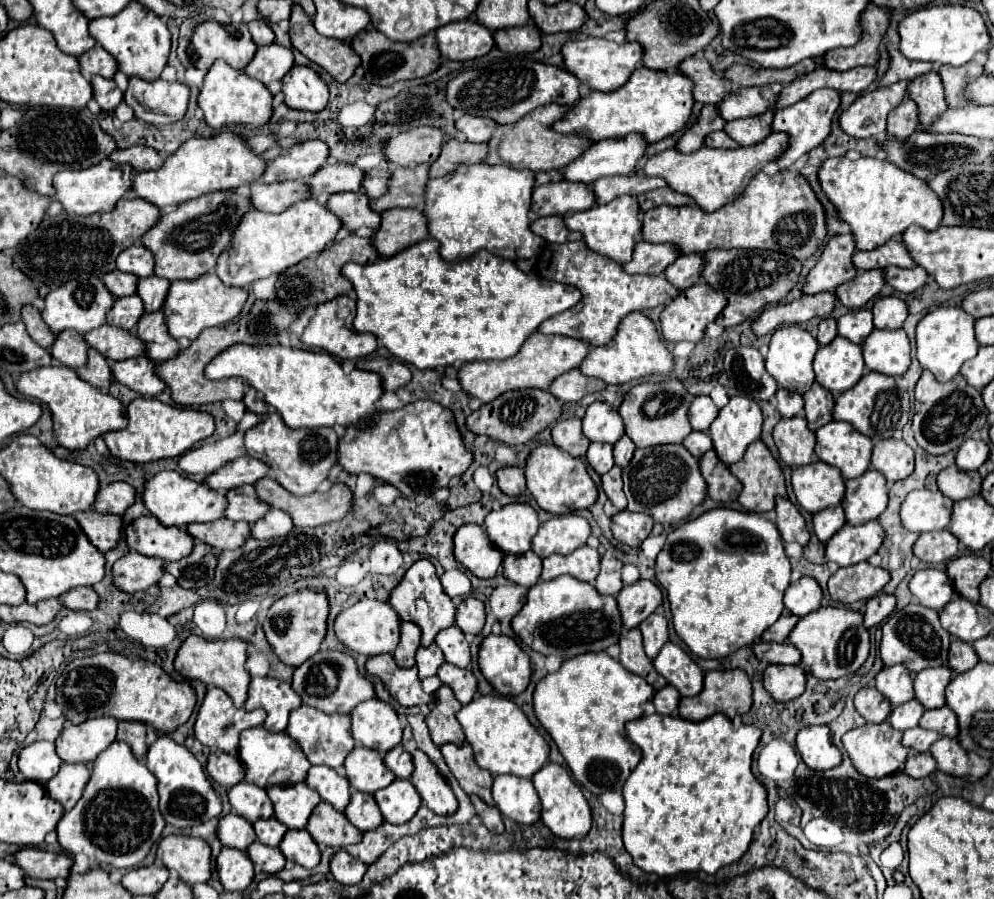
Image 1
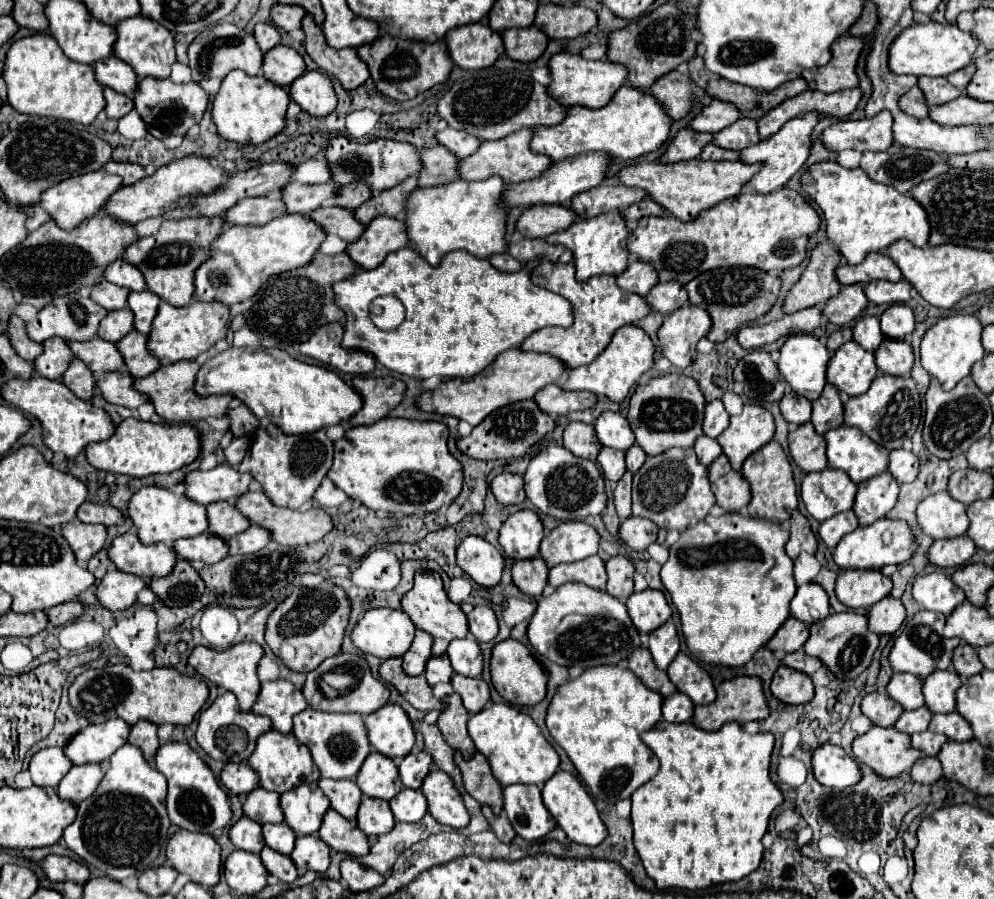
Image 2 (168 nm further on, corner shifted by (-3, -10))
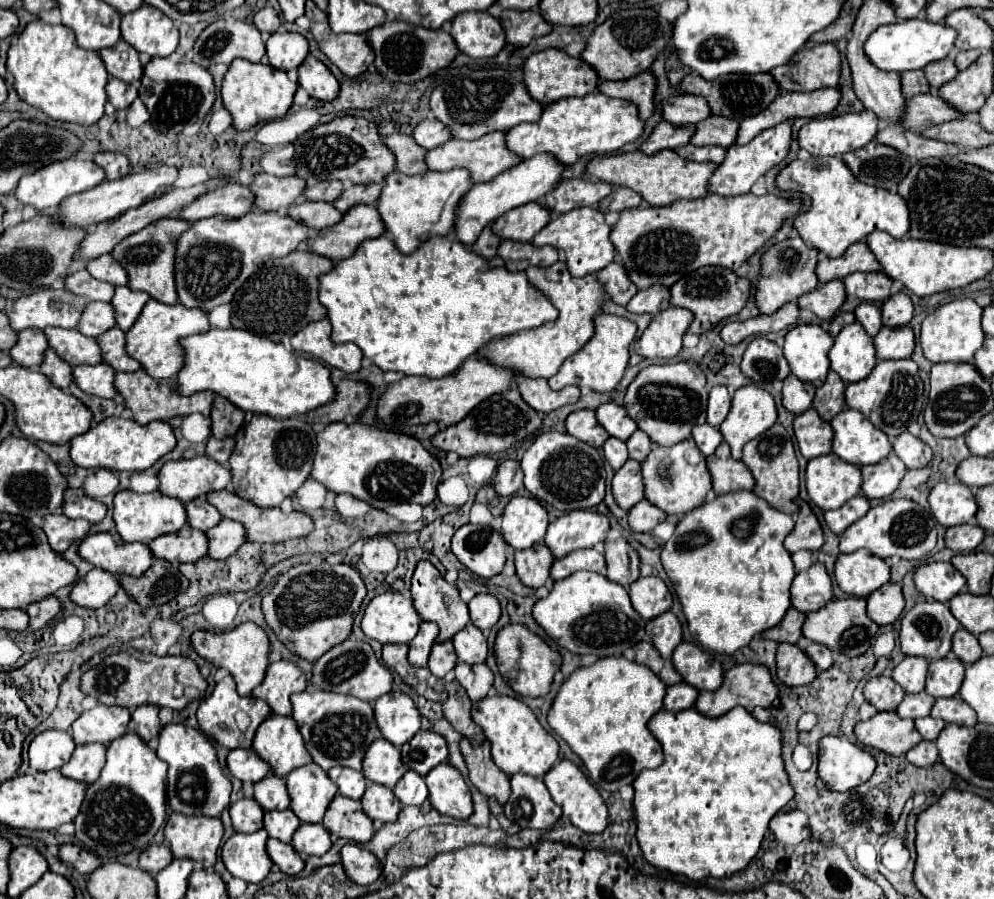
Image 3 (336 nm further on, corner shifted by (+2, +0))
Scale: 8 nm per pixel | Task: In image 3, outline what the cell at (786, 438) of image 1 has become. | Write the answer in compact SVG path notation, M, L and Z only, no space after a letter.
M813 408L795 416L793 432L797 438L799 450L807 460L823 456L823 454L831 454L833 430L831 430L829 422L821 420Z

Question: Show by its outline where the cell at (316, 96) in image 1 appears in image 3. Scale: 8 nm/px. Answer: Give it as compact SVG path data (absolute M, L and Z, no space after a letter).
M307 56L299 66L299 86L307 90L307 94L319 102L329 102L339 92L339 82L331 74L331 70L317 58Z

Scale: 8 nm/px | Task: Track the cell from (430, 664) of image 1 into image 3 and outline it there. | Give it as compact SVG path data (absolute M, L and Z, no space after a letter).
M443 642L443 644L433 644L431 656L429 656L429 670L433 676L443 678L447 672L451 672L457 664L457 656L453 654L453 644Z

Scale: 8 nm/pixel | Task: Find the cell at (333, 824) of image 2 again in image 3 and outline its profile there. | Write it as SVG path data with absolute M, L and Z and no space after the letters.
M335 796L323 816L323 826L339 838L353 840L357 844L369 842L373 838L375 828L369 816L363 814L361 802L345 798L345 796Z

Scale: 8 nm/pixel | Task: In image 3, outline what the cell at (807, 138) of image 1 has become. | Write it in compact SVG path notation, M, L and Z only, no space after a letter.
M785 120L761 134L757 134L749 144L745 146L737 146L733 144L727 150L725 160L719 164L719 168L715 170L715 174L711 176L709 182L709 190L717 192L721 196L735 196L735 194L745 194L751 190L751 186L757 182L757 178L761 178L765 172L769 172L773 166L781 164L791 148L791 120Z

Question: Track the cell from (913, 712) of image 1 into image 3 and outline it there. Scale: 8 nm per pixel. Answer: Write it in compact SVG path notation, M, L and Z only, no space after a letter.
M927 692L907 694L907 696L903 698L903 702L899 704L897 714L899 714L901 718L913 718L913 720L925 718L925 716L929 716L929 710L931 710L933 702L935 702L935 698L929 696Z

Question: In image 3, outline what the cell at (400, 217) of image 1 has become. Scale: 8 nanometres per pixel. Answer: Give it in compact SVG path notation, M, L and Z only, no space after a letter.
M353 206L343 214L343 220L331 228L319 232L317 238L309 240L309 250L339 262L351 258L361 242L385 234L385 224L377 208Z

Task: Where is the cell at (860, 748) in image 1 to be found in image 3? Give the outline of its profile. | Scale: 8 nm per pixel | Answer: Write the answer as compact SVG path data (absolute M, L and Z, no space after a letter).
M877 712L873 718L855 726L857 742L891 756L907 754L923 738L917 734L913 720L903 720L895 712Z

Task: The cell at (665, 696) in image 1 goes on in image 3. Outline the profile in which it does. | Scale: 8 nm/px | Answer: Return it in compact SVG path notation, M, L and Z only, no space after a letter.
M679 682L667 688L665 700L663 700L663 708L669 712L679 712L679 710L687 710L693 706L693 702L697 700L699 690L695 690L693 686L689 686L687 682Z

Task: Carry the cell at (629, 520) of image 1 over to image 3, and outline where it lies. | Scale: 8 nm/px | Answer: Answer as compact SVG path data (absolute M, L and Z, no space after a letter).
M641 500L629 510L629 528L633 532L651 532L665 518L667 518L665 512L657 510L657 506L653 506L651 502Z

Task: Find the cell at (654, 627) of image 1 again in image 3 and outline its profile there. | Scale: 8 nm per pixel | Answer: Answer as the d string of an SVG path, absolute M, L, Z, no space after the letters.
M665 612L665 614L649 620L645 630L647 630L653 646L659 650L659 654L665 660L669 660L675 646L681 642L681 624L679 624L679 620L671 612Z

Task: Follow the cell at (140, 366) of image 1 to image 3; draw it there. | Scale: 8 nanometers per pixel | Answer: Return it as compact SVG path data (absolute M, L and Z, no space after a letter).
M95 364L95 366L75 366L73 376L77 386L101 398L117 398L119 392L115 390L115 370L109 364Z

